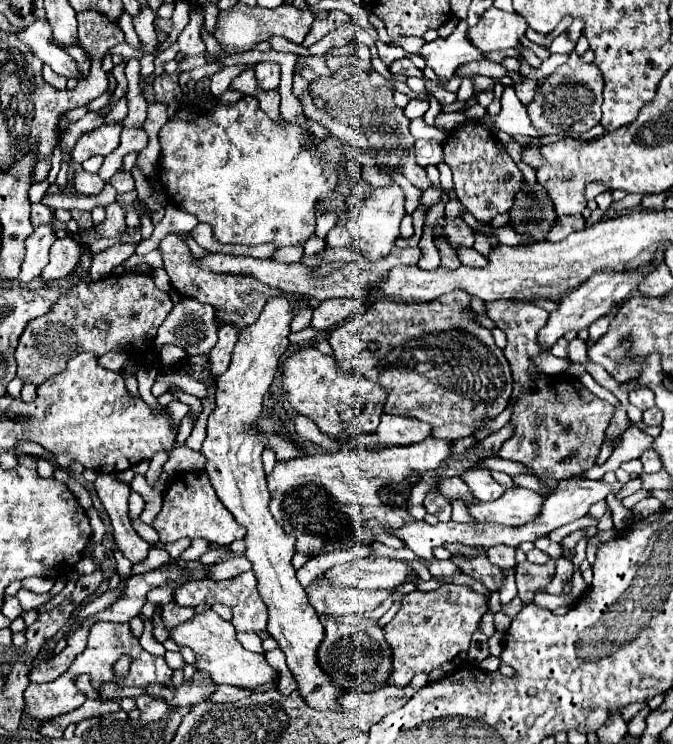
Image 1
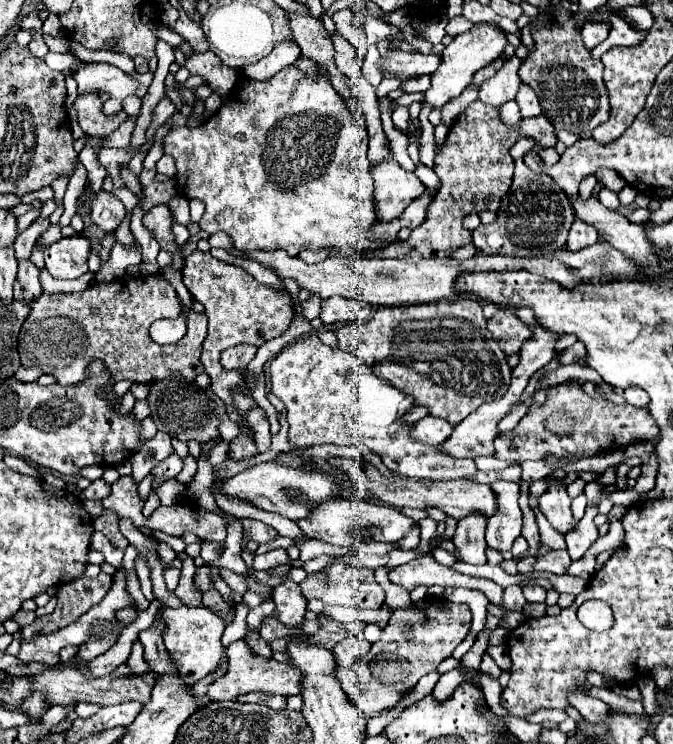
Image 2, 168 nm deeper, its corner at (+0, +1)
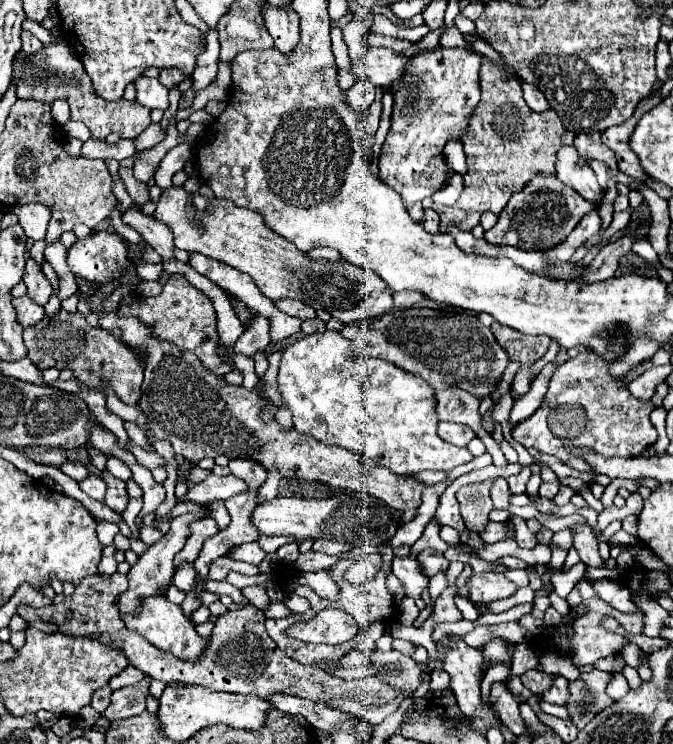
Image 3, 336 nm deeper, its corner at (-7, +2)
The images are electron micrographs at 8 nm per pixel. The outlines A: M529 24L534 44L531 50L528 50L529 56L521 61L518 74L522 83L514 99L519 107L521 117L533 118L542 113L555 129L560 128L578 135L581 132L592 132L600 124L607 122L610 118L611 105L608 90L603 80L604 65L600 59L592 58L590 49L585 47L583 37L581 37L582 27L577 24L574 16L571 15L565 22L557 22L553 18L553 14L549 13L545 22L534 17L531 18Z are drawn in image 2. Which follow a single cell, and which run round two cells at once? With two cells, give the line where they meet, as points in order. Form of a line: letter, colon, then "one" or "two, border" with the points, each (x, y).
A: two, border (522, 83), (526, 83), (535, 93), (542, 112)

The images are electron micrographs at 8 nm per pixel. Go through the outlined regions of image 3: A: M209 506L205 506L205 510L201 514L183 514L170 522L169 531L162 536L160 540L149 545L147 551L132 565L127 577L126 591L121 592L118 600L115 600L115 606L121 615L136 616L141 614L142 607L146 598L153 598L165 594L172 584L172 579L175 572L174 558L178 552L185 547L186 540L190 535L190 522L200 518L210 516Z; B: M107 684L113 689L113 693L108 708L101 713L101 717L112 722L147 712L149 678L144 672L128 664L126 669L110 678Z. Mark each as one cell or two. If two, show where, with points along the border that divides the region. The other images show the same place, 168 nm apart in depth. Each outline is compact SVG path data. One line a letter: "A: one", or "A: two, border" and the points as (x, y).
A: one
B: two, border (145, 676), (137, 683), (121, 686), (113, 690)

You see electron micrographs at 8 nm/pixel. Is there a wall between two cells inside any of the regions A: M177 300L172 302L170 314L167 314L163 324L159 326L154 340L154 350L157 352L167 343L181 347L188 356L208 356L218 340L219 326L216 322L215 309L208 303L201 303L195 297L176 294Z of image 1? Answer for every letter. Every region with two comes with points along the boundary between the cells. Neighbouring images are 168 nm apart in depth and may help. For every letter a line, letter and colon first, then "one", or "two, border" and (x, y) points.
A: one

